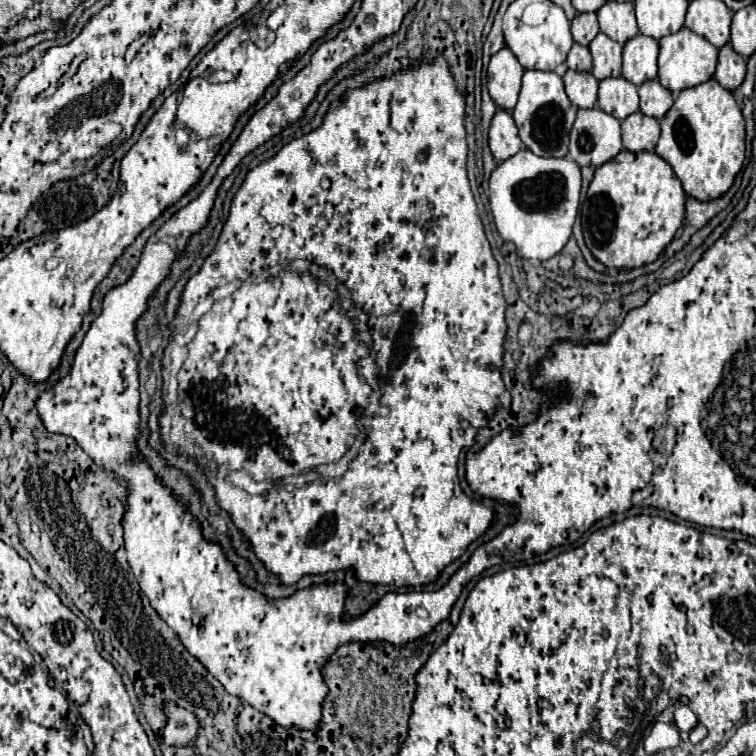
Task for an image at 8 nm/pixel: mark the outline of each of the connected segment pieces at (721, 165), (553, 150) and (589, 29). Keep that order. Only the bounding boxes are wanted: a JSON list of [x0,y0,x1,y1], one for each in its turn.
[[656,78,746,202],[512,70,576,158],[572,14,600,46]]

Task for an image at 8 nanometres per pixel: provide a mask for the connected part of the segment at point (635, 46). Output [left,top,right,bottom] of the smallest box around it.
[622,34,658,86]

